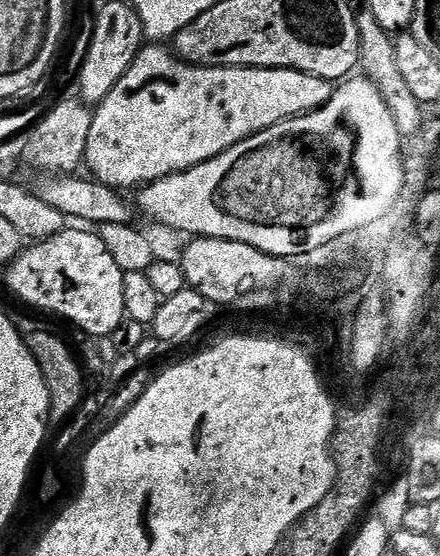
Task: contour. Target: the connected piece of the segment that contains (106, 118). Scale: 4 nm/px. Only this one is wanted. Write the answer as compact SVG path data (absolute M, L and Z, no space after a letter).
M146 46L138 53L138 57L128 66L124 78L116 82L112 94L104 98L102 103L93 109L94 121L92 122L92 134L88 134L88 146L86 147L85 167L90 167L89 175L101 184L107 184L110 188L127 190L126 188L141 189L143 186L156 182L165 176L171 176L177 172L187 172L189 168L195 168L197 164L208 162L216 158L221 152L226 152L240 141L246 140L256 132L263 132L280 121L287 120L293 116L303 116L305 112L315 112L320 106L330 101L332 91L331 81L322 80L312 74L297 72L291 68L197 68L195 64L185 64L178 59L173 51L166 46Z

